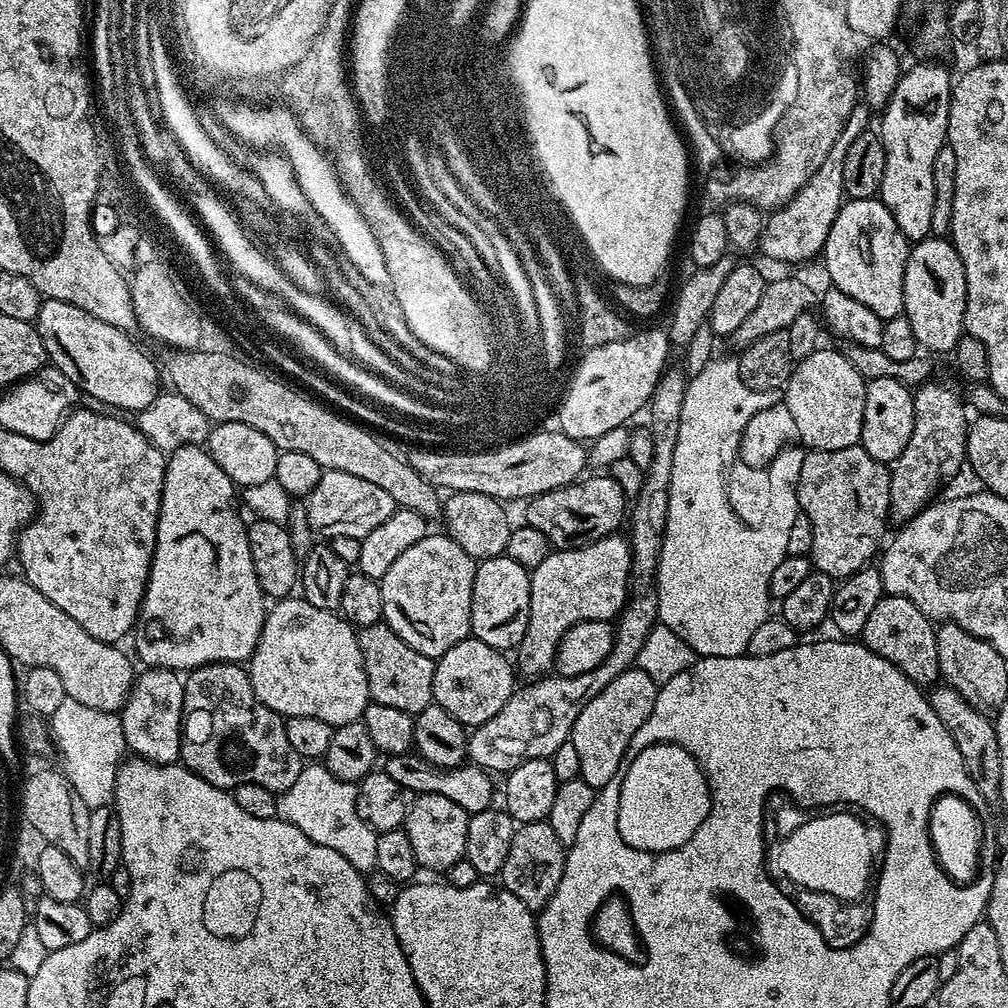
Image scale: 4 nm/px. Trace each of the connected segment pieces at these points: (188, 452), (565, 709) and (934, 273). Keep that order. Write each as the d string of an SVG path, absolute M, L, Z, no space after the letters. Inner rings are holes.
M187 444L174 450L168 457L164 466L164 485L160 499L160 517L156 527L156 545L152 555L152 565L148 571L148 581L144 587L144 597L140 603L140 615L136 617L134 637L136 636L136 652L140 655L141 665L150 668L170 668L173 670L191 670L201 668L204 664L240 664L247 661L256 649L260 631L264 625L266 615L266 597L260 589L258 574L254 574L254 558L250 558L250 542L245 521L240 521L236 513L238 506L238 488L232 479L214 462L207 447L199 444Z
M655 595L634 596L627 601L626 607L615 621L611 654L597 668L577 676L548 674L525 683L528 684L525 688L517 687L506 706L502 706L502 710L498 710L498 714L494 714L490 722L471 729L467 759L489 773L507 774L527 760L552 757L554 750L558 750L562 742L570 739L572 727L582 706L586 706L586 702L590 702L594 694L606 690L606 686L610 686L610 682L614 682L618 674L637 663L639 650L658 617Z
M929 238L913 243L908 250L904 271L904 311L910 326L914 326L914 338L921 349L932 352L951 353L961 336L965 335L964 311L966 310L966 274L958 250L948 238Z

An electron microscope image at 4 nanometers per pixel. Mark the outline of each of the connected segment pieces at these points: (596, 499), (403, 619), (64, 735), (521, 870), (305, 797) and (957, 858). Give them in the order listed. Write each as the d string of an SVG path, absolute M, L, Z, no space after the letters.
M608 474L590 476L577 480L575 484L567 484L564 488L555 488L553 492L531 497L527 501L528 509L525 510L523 519L534 526L534 530L542 530L553 549L581 548L603 536L613 535L619 529L616 527L625 523L626 497L618 482Z
M430 534L426 538L422 538L422 542L417 542L415 546L410 546L410 550L405 550L394 561L394 566L390 566L390 570L386 570L386 574L379 580L380 589L382 590L382 610L384 611L383 623L390 626L390 630L394 630L394 634L398 634L398 638L402 638L402 642L406 642L410 646L414 646L414 650L418 650L418 654L426 654L427 656L438 658L442 654L446 654L446 650L450 650L450 646L454 646L458 642L469 639L472 627L470 626L470 602L472 601L472 591L474 590L474 574L476 573L477 561L473 560L470 554L466 554L466 550L462 550L462 546L458 546L458 542L447 534Z
M66 698L62 700L54 714L48 718L48 725L54 746L61 751L61 769L72 784L72 788L86 802L89 809L107 807L113 801L117 770L126 752L119 715L94 710L93 707L85 706L82 702Z
M547 820L519 825L514 842L510 842L510 851L506 853L506 862L502 862L499 883L505 892L514 894L514 898L518 898L528 908L544 908L562 878L565 855L565 844L558 842L558 834L554 834Z
M312 762L303 768L298 779L285 792L279 793L276 816L290 826L298 826L298 830L302 830L310 842L338 850L338 854L342 854L342 858L346 858L354 870L371 874L376 871L378 862L378 833L358 814L356 790L357 785L353 781L330 774L323 763Z
M953 787L941 789L941 793L934 794L934 802L930 802L930 818L925 823L929 853L941 875L950 878L956 885L975 886L981 879L980 858L989 864L995 863L998 858L998 825L992 812L989 805L977 806L973 797L969 798L964 790Z

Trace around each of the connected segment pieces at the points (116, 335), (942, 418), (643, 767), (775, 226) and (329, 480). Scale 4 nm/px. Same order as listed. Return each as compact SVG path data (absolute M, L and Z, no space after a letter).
M45 299L35 318L35 326L42 338L50 364L53 364L68 380L73 380L84 392L112 410L125 408L131 414L139 414L162 391L156 364L132 341L129 333L86 314L78 306L61 300Z
M929 382L914 392L914 434L906 442L906 450L890 465L890 510L893 521L907 522L927 508L937 495L943 480L948 480L966 464L970 416L964 413L965 401L952 388Z
M652 744L625 767L620 780L619 834L628 846L643 852L668 852L684 845L705 821L712 805L703 768L677 744Z
M833 150L811 179L793 193L787 204L767 217L758 241L759 252L778 262L802 262L823 251L830 226L844 200L840 161L837 151Z
M325 471L321 475L318 486L306 497L308 509L308 527L313 533L321 532L321 537L331 538L345 536L361 540L378 522L386 522L398 505L374 482L366 482L366 478L354 478L354 474L345 472Z

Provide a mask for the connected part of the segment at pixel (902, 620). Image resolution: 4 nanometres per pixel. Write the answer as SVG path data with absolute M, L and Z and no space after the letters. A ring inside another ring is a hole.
M885 594L878 606L870 610L870 618L866 618L862 633L862 643L874 654L886 658L886 662L894 662L894 666L898 666L898 670L905 672L916 684L932 686L941 679L933 621L904 596Z

